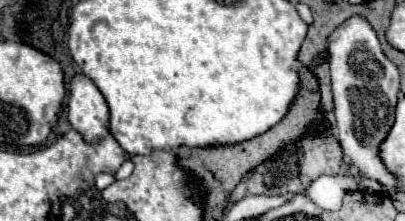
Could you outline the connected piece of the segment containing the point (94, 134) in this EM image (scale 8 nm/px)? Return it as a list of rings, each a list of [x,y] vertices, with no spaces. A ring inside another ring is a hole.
[[[74,75],[70,79],[68,121],[88,141],[96,143],[108,135],[108,105],[98,87],[86,75]]]

